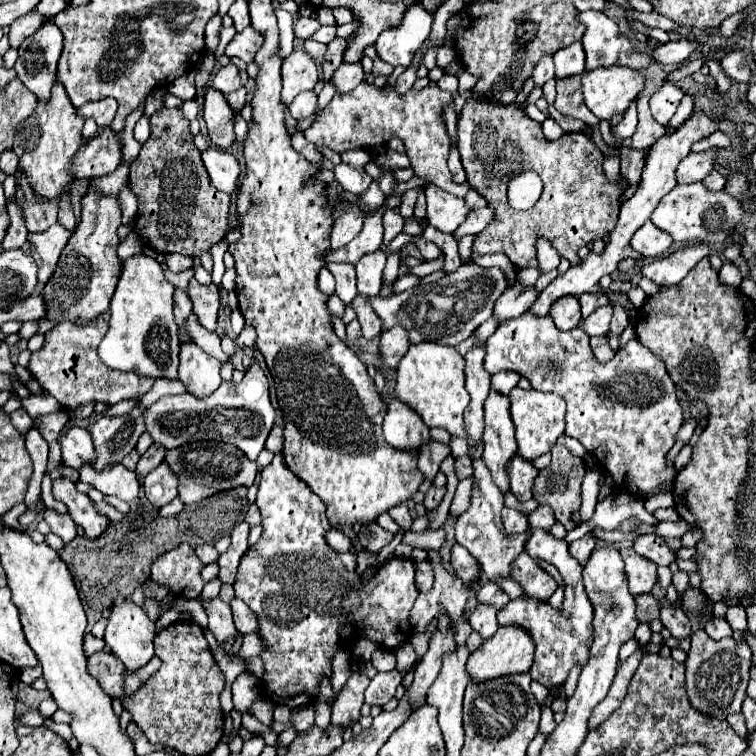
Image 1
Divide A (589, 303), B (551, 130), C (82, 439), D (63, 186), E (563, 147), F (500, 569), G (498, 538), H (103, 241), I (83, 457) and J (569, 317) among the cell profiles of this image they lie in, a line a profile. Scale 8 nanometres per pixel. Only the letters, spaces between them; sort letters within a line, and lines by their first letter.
A
B
C I
D
E
F G
H
J

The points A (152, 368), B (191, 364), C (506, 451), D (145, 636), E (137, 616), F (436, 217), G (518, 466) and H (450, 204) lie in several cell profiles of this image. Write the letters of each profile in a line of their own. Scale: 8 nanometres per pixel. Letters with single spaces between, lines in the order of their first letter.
A
B
C
D E
F H
G

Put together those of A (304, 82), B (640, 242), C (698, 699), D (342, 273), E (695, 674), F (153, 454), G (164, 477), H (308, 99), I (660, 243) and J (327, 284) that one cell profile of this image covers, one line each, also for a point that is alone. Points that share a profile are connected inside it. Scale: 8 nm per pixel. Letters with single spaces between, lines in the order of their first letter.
A
B I
C E
D
F
G
H
J

